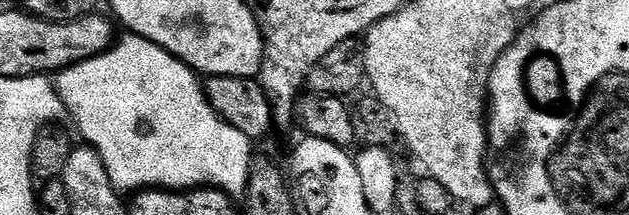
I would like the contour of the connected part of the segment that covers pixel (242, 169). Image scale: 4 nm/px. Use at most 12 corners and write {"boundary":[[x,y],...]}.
{"boundary":[[130,34],[57,76],[116,192],[242,197],[253,142]]}

